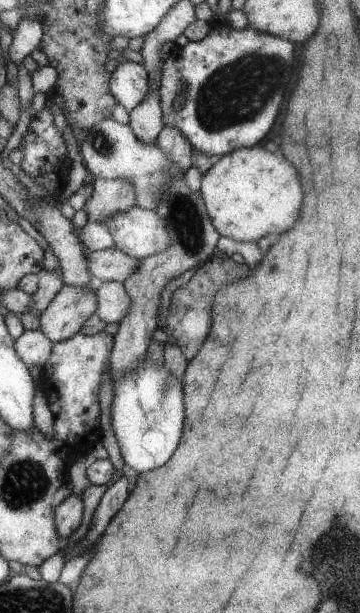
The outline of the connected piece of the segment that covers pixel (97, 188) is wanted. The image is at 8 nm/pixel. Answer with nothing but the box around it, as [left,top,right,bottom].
[84,178,136,223]

